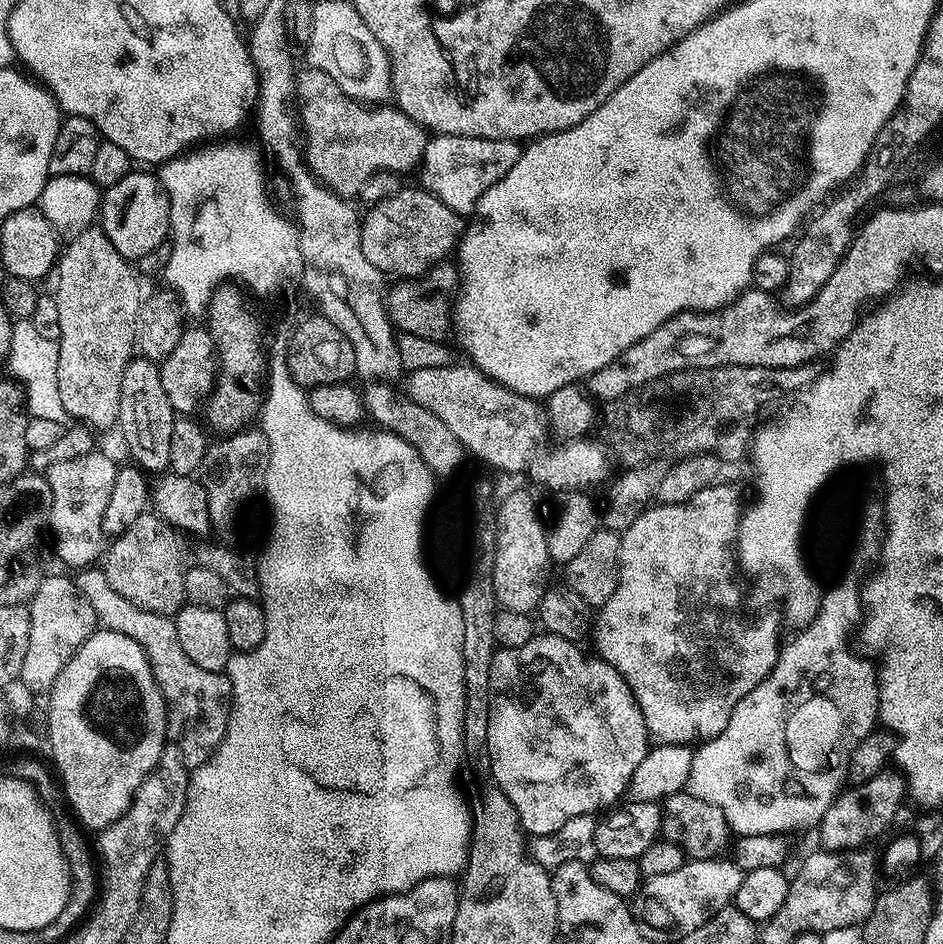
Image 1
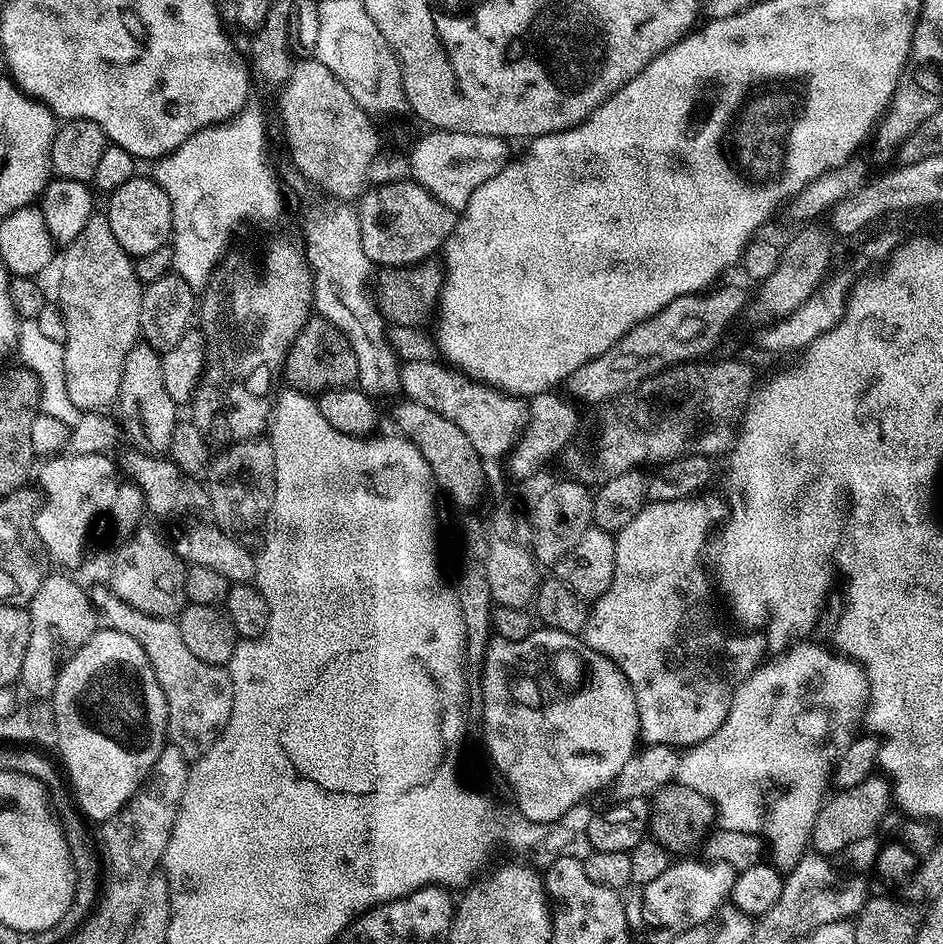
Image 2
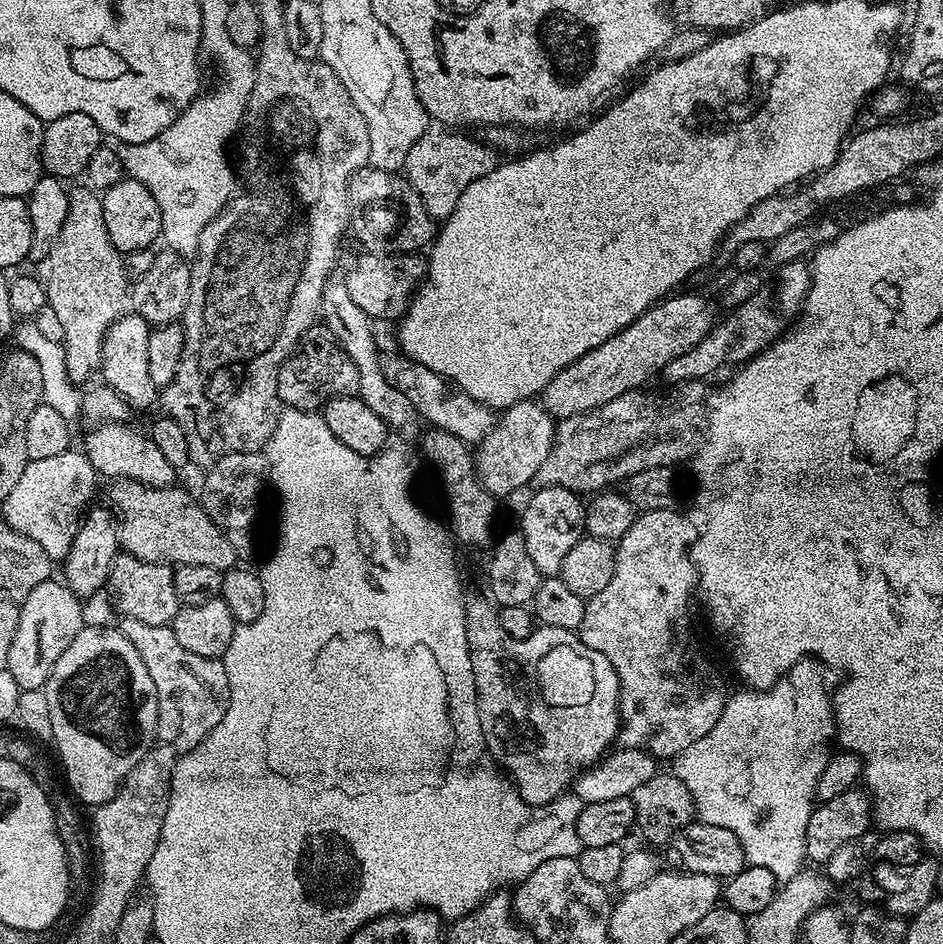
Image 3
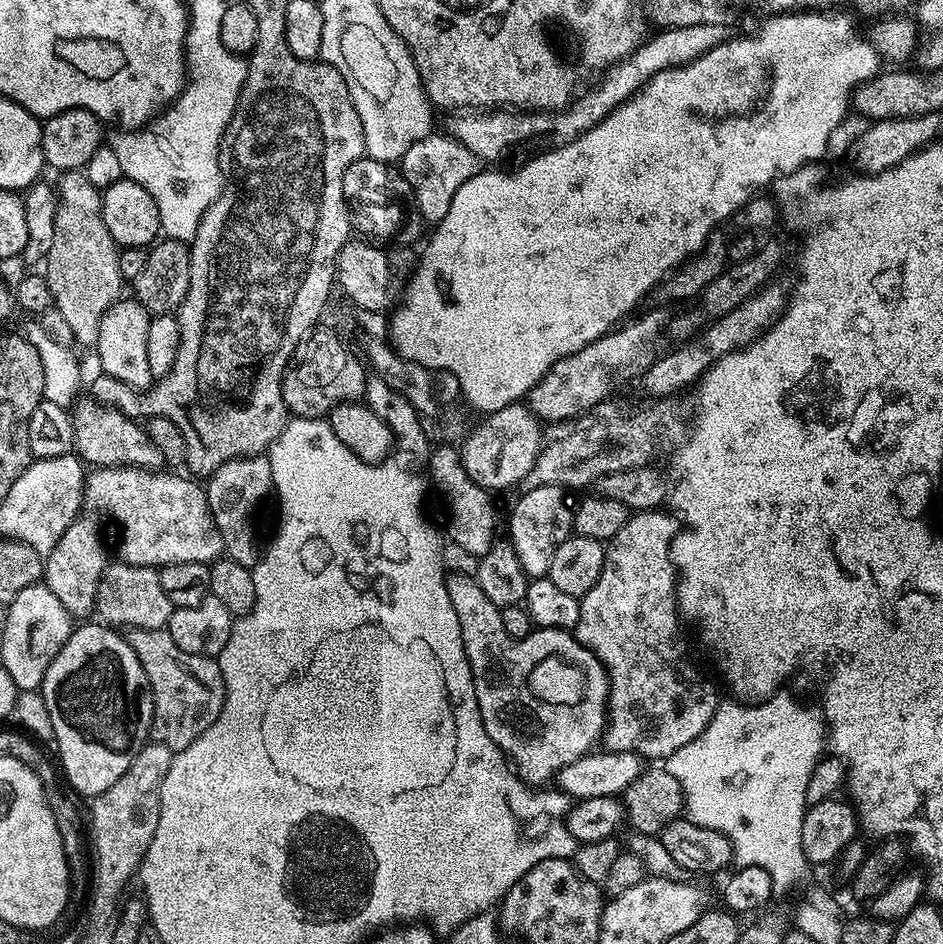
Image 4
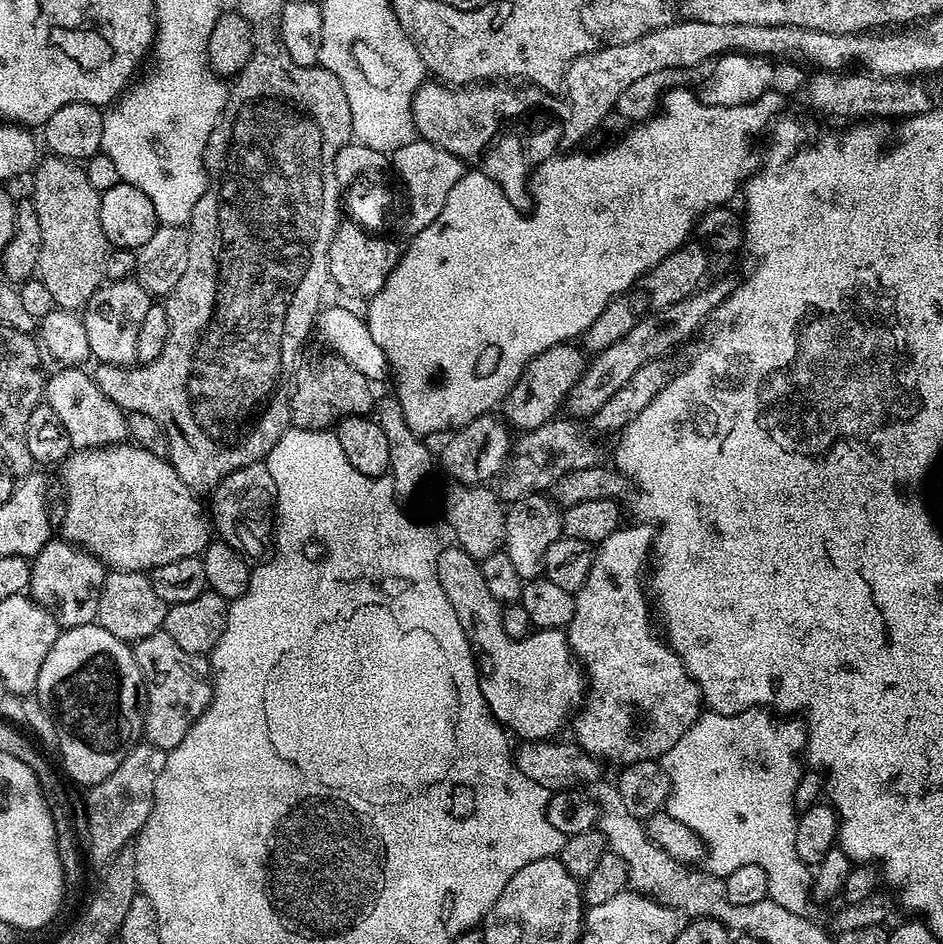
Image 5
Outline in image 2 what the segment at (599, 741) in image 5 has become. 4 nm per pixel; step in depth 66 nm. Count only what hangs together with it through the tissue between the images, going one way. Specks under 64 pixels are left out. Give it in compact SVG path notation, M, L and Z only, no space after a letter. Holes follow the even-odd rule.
M689 498L686 500L675 500L674 502L648 502L645 503L644 507L641 508L640 513L637 514L634 518L630 518L629 524L622 529L622 531L615 533L616 538L616 557L614 558L614 578L610 582L610 590L606 590L606 594L602 594L595 600L595 602L589 607L588 610L588 621L586 622L586 626L584 627L584 631L582 633L582 639L585 644L588 644L593 648L594 651L600 652L606 658L610 658L614 663L618 666L618 670L622 670L622 674L625 678L628 679L628 685L632 688L632 694L636 699L636 710L638 716L638 722L640 724L640 737L639 739L643 741L645 745L649 744L670 744L673 746L681 746L680 744L684 744L683 746L691 746L694 744L701 744L706 738L710 738L710 734L714 734L714 730L718 730L718 726L722 726L722 722L726 722L726 714L730 710L730 706L732 705L732 693L734 691L734 679L732 680L732 675L735 672L740 672L739 675L741 677L749 676L751 672L753 672L757 666L761 663L762 657L760 655L763 652L766 652L766 644L763 639L760 640L747 640L744 636L727 636L726 633L720 629L720 624L716 621L716 616L712 613L712 608L708 605L708 580L710 584L710 576L704 573L704 568L700 565L700 551L704 548L704 543L708 540L708 527L712 524L712 519L716 516L716 512L712 508L707 508L706 505L700 501L700 498Z

